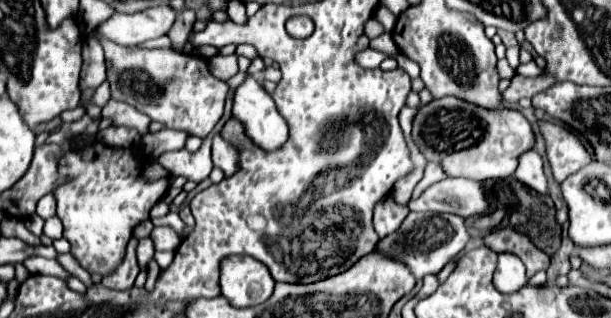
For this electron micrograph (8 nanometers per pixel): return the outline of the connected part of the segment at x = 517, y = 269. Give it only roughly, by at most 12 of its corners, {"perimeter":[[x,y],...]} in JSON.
{"perimeter":[[513,253],[497,255],[493,283],[513,293],[527,283],[525,265]]}

